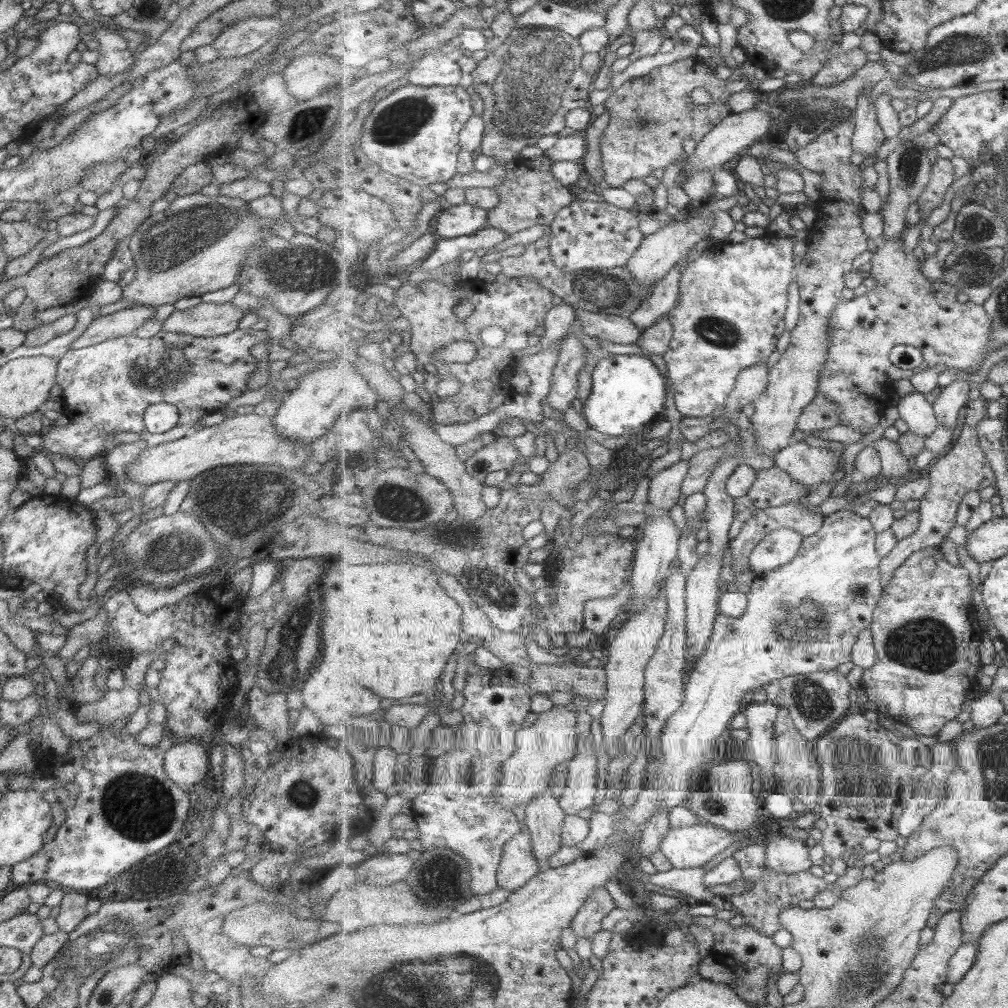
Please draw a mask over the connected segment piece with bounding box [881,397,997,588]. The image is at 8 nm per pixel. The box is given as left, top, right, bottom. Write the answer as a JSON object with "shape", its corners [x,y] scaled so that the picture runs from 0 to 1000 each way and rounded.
{"shape":[[[973,394],[960,400],[956,416],[957,422],[952,429],[950,438],[938,452],[932,453],[931,457],[924,462],[922,466],[924,485],[922,485],[922,489],[918,491],[918,494],[914,496],[911,526],[899,535],[891,537],[890,542],[875,555],[875,578],[877,583],[887,578],[885,573],[888,572],[888,567],[894,563],[895,560],[904,551],[919,544],[932,542],[936,538],[936,534],[941,530],[941,526],[948,521],[949,507],[961,488],[972,488],[972,486],[979,483],[987,484],[989,480],[987,476],[988,470],[974,444],[971,442],[971,429],[969,429],[969,421],[973,417],[980,415],[980,398],[977,394]]]}

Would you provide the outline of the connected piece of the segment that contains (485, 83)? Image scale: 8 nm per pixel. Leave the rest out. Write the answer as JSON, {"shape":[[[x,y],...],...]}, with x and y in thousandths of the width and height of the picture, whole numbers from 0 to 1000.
{"shape":[[[512,27],[502,41],[488,50],[476,64],[479,71],[469,75],[468,89],[474,91],[479,99],[478,118],[482,128],[476,153],[491,156],[499,164],[514,157],[515,151],[523,145],[533,145],[539,135],[553,133],[562,125],[562,115],[571,107],[586,109],[586,91],[590,91],[591,74],[578,67],[579,48],[575,39],[561,31],[545,27]]]}

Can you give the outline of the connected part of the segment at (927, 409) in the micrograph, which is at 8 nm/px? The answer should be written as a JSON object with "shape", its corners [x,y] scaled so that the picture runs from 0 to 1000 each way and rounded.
{"shape":[[[906,389],[891,396],[890,406],[893,415],[900,421],[904,429],[916,432],[918,435],[926,431],[932,423],[927,400],[924,394],[915,389]]]}

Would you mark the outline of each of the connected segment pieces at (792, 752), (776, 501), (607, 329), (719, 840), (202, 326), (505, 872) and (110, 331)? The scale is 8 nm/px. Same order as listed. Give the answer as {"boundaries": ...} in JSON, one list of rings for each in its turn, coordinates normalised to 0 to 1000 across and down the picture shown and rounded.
{"boundaries":[[[[774,703],[769,723],[772,756],[768,764],[772,772],[771,786],[782,788],[793,800],[802,801],[803,805],[810,806],[815,790],[815,762],[809,737],[799,733],[793,727],[781,703]]],[[[769,460],[763,465],[752,467],[751,476],[745,483],[741,496],[752,505],[761,505],[796,496],[806,488],[791,480],[783,469]]],[[[571,306],[571,313],[578,329],[592,338],[632,342],[639,330],[622,313],[601,313]]],[[[693,816],[667,821],[655,843],[670,861],[693,861],[727,837],[725,824]]],[[[196,300],[193,304],[174,307],[162,316],[160,329],[177,329],[195,334],[211,334],[231,329],[243,310],[228,300]]],[[[518,824],[502,837],[494,863],[497,880],[512,884],[537,865],[530,848],[528,828]]],[[[133,303],[108,313],[96,313],[86,322],[84,329],[81,329],[80,333],[70,339],[68,346],[88,344],[104,337],[131,331],[135,325],[151,315],[153,312],[154,305]]]]}

